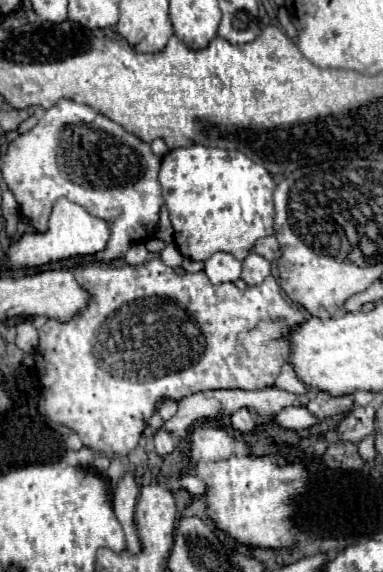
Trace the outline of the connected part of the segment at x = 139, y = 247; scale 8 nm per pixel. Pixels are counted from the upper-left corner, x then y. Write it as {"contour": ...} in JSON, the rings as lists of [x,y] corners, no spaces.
{"contour":[[[132,244],[130,250],[126,252],[124,260],[126,260],[126,264],[130,264],[130,266],[138,266],[138,264],[146,262],[146,260],[148,260],[148,250],[146,250],[146,246],[144,246],[144,244]]]}

